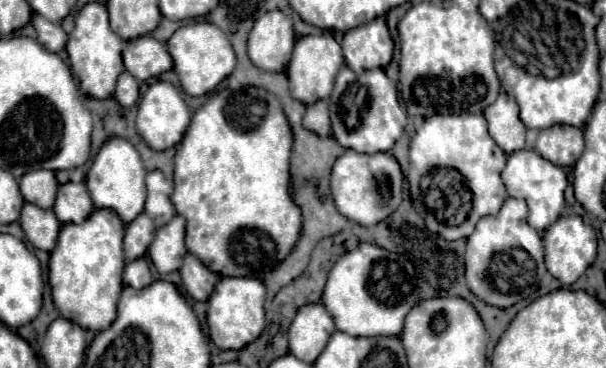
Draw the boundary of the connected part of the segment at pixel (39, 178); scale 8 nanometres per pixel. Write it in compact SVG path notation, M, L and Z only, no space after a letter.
M35 169L19 179L19 189L25 201L41 205L43 209L51 209L59 183L55 173L49 173L47 169Z

